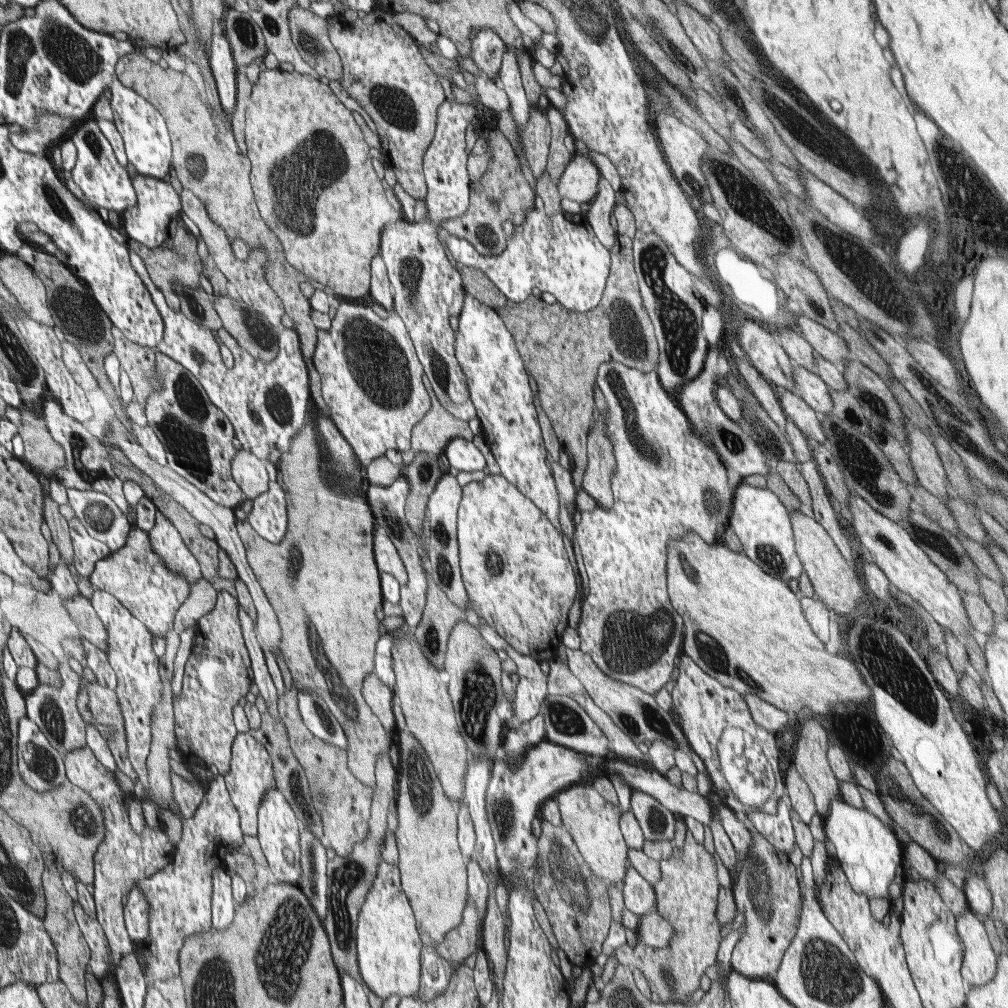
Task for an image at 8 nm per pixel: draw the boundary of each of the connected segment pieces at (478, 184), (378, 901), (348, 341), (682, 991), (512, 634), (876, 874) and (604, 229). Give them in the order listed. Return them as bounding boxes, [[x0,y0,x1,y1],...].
[[440,127,536,256],[356,860,422,998],[313,302,431,467],[615,830,723,1004],[459,474,578,662],[823,799,903,900],[588,175,616,248]]

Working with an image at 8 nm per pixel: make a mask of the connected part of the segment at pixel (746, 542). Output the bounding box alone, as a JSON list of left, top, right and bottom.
[729,482,804,583]

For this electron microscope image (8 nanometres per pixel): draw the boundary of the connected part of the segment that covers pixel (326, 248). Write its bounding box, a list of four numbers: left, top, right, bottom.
[245,68,394,298]

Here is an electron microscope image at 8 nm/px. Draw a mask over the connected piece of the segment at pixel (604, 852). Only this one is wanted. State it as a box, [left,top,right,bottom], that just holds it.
[555,785,629,886]

